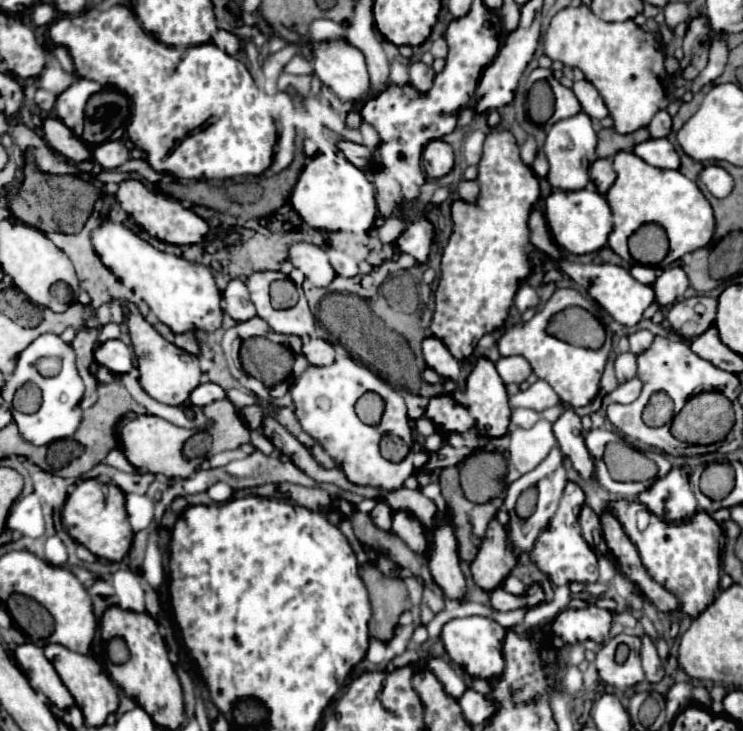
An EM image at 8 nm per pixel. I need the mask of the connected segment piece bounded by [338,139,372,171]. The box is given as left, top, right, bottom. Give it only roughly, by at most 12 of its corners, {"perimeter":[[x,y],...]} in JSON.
{"perimeter":[[346,141],[338,147],[350,163],[366,171],[370,167],[372,149]]}

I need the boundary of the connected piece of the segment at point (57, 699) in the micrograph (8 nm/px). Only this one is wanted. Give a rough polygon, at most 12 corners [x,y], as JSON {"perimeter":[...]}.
{"perimeter":[[34,643],[14,649],[30,685],[58,709],[74,699],[44,650]]}

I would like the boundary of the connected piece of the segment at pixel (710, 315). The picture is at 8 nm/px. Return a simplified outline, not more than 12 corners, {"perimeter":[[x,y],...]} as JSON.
{"perimeter":[[690,297],[666,313],[686,341],[702,335],[716,315],[716,299]]}

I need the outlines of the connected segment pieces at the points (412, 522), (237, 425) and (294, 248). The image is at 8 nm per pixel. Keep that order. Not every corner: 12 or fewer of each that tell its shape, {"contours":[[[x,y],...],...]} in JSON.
{"contours":[[[408,511],[394,513],[394,531],[412,551],[426,553],[426,529]],[[228,399],[203,407],[214,453],[250,443],[250,429]],[[290,245],[290,261],[316,287],[336,277],[326,251]]]}

